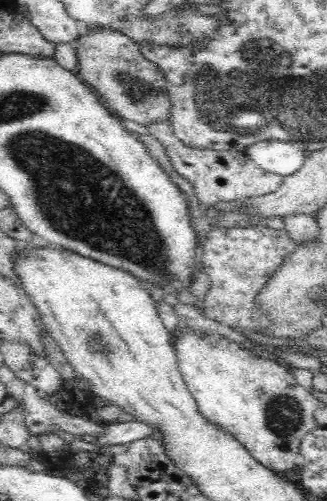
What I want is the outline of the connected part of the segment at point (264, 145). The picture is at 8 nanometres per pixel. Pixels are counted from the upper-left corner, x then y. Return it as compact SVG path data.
M263 139L243 150L260 169L286 177L303 166L303 148L286 140Z

